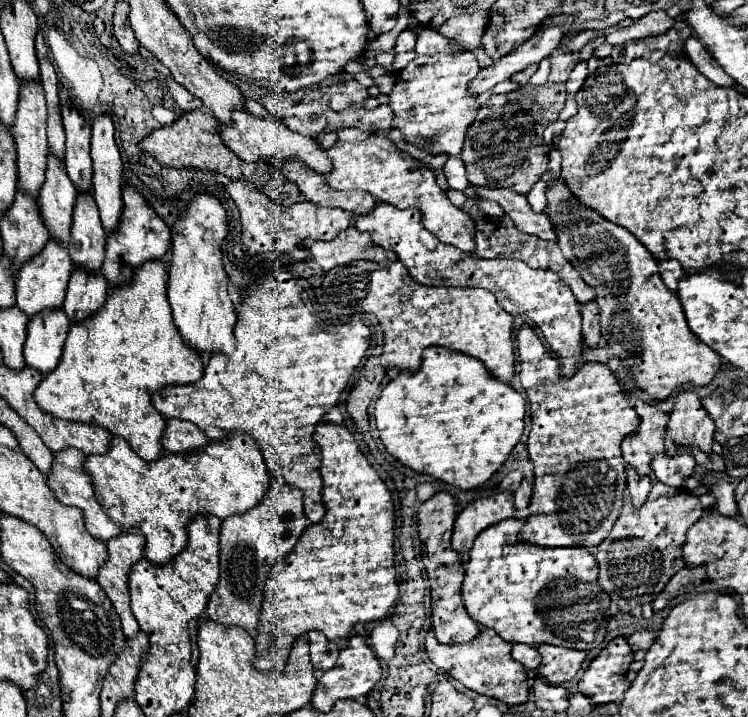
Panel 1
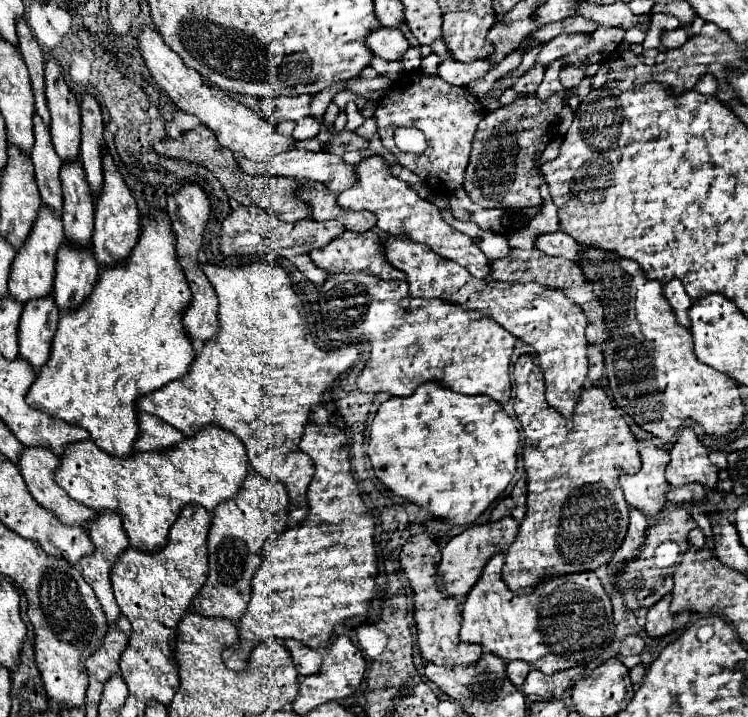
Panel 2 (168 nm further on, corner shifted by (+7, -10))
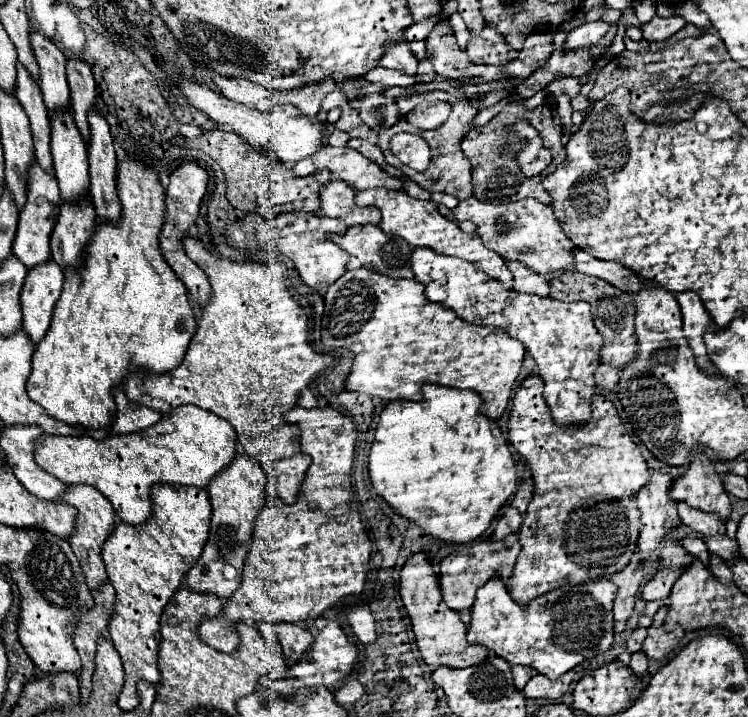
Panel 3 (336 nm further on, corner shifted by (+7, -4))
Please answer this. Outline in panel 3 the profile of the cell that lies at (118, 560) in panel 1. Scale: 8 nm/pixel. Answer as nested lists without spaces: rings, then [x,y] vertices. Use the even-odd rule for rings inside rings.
[[[74,484],[74,486],[68,486],[68,490],[60,496],[60,500],[64,500],[66,504],[72,504],[76,506],[78,510],[78,516],[76,516],[76,528],[74,528],[74,534],[68,538],[80,566],[82,566],[82,572],[86,576],[86,582],[90,588],[98,588],[104,580],[108,580],[106,576],[106,570],[104,570],[104,562],[102,562],[102,556],[100,556],[100,550],[102,550],[102,544],[104,540],[108,538],[108,534],[112,532],[114,528],[114,508],[112,504],[106,500],[104,494],[100,494],[96,488],[90,488],[90,486],[82,486],[82,484]]]

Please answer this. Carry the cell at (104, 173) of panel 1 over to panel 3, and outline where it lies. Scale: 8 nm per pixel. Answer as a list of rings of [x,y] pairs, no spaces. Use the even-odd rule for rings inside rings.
[[[68,58],[66,78],[68,78],[68,86],[70,86],[70,104],[72,104],[76,126],[80,130],[80,134],[84,136],[84,140],[88,140],[90,138],[88,110],[94,106],[94,98],[96,98],[92,70],[86,62],[76,60],[76,58]]]

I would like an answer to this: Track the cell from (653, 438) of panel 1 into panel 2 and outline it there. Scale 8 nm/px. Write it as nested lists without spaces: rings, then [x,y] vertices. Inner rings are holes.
[[[642,446],[640,458],[640,470],[636,474],[622,474],[620,488],[630,506],[642,510],[644,514],[656,514],[664,508],[666,492],[670,490],[670,484],[664,478],[670,454],[666,448]]]

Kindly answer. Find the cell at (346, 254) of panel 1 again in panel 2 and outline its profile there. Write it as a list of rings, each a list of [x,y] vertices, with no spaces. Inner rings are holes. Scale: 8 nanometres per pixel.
[[[372,230],[368,232],[344,232],[338,238],[334,238],[328,246],[310,252],[310,258],[318,264],[318,268],[326,268],[328,274],[338,274],[338,272],[368,272],[378,278],[390,278],[388,274],[394,270],[386,258],[382,256],[382,242],[380,236]]]

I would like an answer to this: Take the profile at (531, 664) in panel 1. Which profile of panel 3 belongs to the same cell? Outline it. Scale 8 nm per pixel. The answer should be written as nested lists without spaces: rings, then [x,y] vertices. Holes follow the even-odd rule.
[[[512,666],[512,676],[514,676],[514,686],[522,690],[526,682],[534,676],[534,670],[530,666]]]

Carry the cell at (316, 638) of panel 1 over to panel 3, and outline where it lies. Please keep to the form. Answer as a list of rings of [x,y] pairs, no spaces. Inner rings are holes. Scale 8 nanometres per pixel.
[[[258,622],[256,628],[260,630],[260,634],[264,638],[278,638],[278,642],[282,644],[282,652],[286,658],[293,660],[299,659],[308,646],[312,644],[314,636],[308,628],[302,626],[294,626],[294,624],[268,624],[268,622]]]

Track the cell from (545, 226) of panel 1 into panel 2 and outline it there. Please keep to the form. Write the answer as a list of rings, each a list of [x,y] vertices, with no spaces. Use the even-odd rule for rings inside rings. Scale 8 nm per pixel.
[[[560,230],[538,234],[534,238],[534,246],[546,252],[548,256],[562,256],[572,262],[580,260],[580,250],[582,250],[582,246],[574,238],[570,238],[566,232],[560,232]]]

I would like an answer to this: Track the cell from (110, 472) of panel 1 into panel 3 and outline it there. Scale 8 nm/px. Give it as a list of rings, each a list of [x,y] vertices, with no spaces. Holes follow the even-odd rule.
[[[120,386],[114,388],[114,402],[118,412],[112,430],[116,434],[106,440],[42,434],[34,442],[34,460],[64,484],[88,484],[102,492],[112,502],[122,522],[138,526],[148,520],[152,514],[150,488],[154,484],[166,482],[206,488],[208,482],[236,456],[234,428],[212,412],[188,404],[178,406],[162,418],[160,412],[128,400]]]

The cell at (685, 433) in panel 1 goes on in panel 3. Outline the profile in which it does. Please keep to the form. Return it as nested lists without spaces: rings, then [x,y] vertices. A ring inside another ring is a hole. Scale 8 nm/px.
[[[704,454],[696,456],[688,466],[686,474],[682,474],[674,482],[670,490],[670,500],[686,502],[688,506],[702,512],[718,514],[722,522],[730,518],[730,498],[712,462]]]

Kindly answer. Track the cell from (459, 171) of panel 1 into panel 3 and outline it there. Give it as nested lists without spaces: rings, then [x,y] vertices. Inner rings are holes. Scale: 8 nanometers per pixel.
[[[468,198],[468,200],[462,200],[454,208],[454,214],[450,220],[452,222],[464,222],[464,220],[474,222],[478,226],[476,232],[488,250],[498,252],[504,260],[522,262],[532,272],[544,276],[548,282],[576,268],[574,266],[574,246],[562,232],[560,222],[556,220],[552,208],[534,198],[508,202],[508,204],[488,204],[476,198]]]

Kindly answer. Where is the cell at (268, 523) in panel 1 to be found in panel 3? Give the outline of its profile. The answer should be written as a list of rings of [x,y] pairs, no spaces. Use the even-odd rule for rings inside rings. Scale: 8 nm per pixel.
[[[236,454],[232,464],[212,478],[212,482],[208,484],[208,494],[212,504],[210,534],[198,562],[188,570],[184,578],[184,584],[188,588],[192,588],[194,592],[210,592],[210,594],[216,594],[218,598],[230,598],[238,590],[240,578],[242,578],[242,566],[248,554],[248,546],[252,542],[254,518],[258,510],[268,502],[264,486],[266,486],[266,476],[260,464],[248,454]],[[226,564],[236,568],[238,572],[236,578],[232,580],[224,578],[222,570]]]

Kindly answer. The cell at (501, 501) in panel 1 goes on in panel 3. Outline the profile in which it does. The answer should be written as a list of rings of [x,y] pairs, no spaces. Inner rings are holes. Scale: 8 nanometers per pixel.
[[[510,534],[510,536],[506,536],[500,542],[492,542],[492,540],[474,542],[470,548],[444,558],[440,562],[440,590],[442,590],[442,598],[448,604],[448,608],[452,608],[456,612],[470,610],[472,604],[474,604],[476,590],[482,584],[486,584],[486,580],[498,576],[500,580],[506,582],[510,578],[518,554],[520,554],[518,536],[516,534]]]

